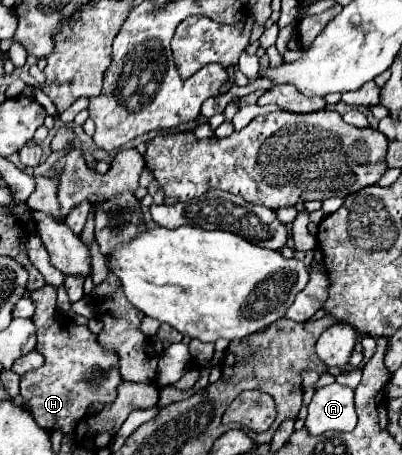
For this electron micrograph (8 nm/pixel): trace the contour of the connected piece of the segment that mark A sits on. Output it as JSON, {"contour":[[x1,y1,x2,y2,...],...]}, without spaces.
{"contour":[[338,382,324,388,316,388,316,394,308,404,306,430,312,436,320,436,330,430,352,432,354,426,356,426,354,392]]}

